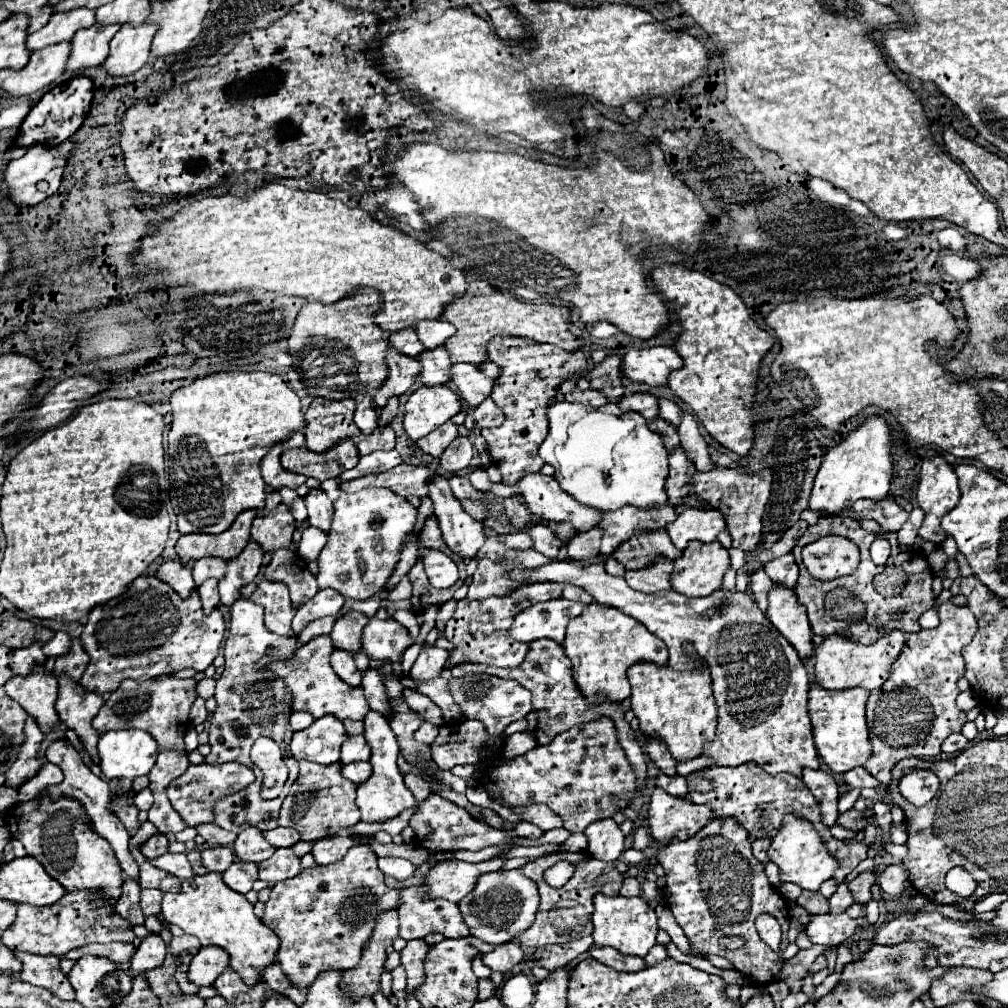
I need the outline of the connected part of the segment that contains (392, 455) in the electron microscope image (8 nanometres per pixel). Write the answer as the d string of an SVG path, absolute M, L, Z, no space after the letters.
M396 450L372 452L368 456L362 456L358 466L344 474L344 480L354 480L354 478L360 478L360 476L368 476L368 474L388 472L388 470L392 470L398 464L402 464L402 458L400 458L400 454Z

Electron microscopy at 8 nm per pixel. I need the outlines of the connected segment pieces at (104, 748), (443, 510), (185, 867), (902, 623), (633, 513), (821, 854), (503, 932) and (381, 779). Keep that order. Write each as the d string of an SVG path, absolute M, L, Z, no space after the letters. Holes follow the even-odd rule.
M144 730L106 732L98 742L100 768L108 778L138 778L146 776L158 756L158 744Z
M436 476L430 484L430 498L434 502L434 514L440 522L442 536L448 548L460 558L476 558L480 546L484 544L482 522L472 520L460 502L454 498L448 480Z
M166 852L164 856L158 856L156 860L150 860L150 864L154 864L156 868L160 870L166 870L182 880L192 880L194 878L194 872L192 872L192 866L186 858L186 854L170 854Z
M822 518L828 520L828 530L820 530L820 526L808 526L808 530L804 532L804 536L798 540L796 548L794 548L794 556L796 562L800 566L800 578L798 578L798 586L796 586L796 596L798 602L806 606L808 612L808 620L810 620L810 628L814 634L818 636L844 636L848 640L854 640L858 644L874 644L878 638L882 638L884 634L892 632L892 630L902 630L902 632L918 632L920 624L918 618L922 616L922 612L930 610L934 604L934 596L932 596L932 572L930 566L926 562L926 558L916 552L916 550L908 550L902 552L898 542L896 542L896 534L888 532L888 534L870 534L864 532L862 528L854 528L858 524L852 524L850 518ZM828 534L842 534L846 538L850 538L858 548L860 548L860 564L858 568L850 574L850 576L842 576L836 580L814 580L806 566L802 564L800 552L806 544L828 536ZM876 536L884 536L890 544L892 544L892 552L890 558L886 560L886 564L876 566L870 558L870 542ZM898 610L904 610L904 614L900 618L894 618L894 614Z
M624 506L614 512L604 514L604 522L598 524L604 532L602 536L602 556L610 556L620 544L630 540L636 532L652 532L660 530L666 524L674 522L678 516L676 508L672 506L656 506L656 510L642 510Z
M788 814L784 818L784 826L778 832L778 836L772 840L772 846L768 850L768 858L780 868L780 880L782 882L792 882L798 884L804 890L818 892L820 884L828 878L832 878L836 870L836 860L828 854L826 846L822 844L818 832L814 830L812 824Z
M500 870L480 876L476 890L472 890L472 894L460 900L460 912L472 936L488 944L500 946L512 942L518 934L532 926L538 912L538 904L540 904L538 886L534 880L526 878L522 870Z
M370 710L370 714L364 718L364 738L372 748L372 776L358 786L358 796L356 796L356 806L360 808L360 820L362 822L386 822L396 818L402 810L410 808L414 804L414 796L410 794L410 790L404 786L402 774L396 766L396 758L398 758L398 742L396 736L390 728L390 722L386 718L380 718L380 714L376 714L374 710Z

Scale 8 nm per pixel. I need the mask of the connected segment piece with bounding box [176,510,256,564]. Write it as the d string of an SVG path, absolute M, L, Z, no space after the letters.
M246 510L236 518L232 524L232 530L226 530L222 534L210 536L210 534L184 534L176 542L176 554L182 564L188 564L190 560L200 560L206 556L218 556L224 560L236 558L246 544L250 542L250 526L256 512Z

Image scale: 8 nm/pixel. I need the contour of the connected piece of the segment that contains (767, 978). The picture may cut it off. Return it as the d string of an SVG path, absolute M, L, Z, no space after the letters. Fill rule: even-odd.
M732 818L712 820L694 838L688 838L684 842L670 842L666 848L660 848L660 864L666 870L664 898L676 922L686 932L694 954L702 958L710 954L728 958L738 972L760 982L754 986L764 986L780 978L780 970L784 964L782 950L786 950L788 946L788 904L780 896L780 892L770 886L764 874L764 864L756 862L750 850L748 834L744 834L744 830L740 830L740 826L732 822ZM760 914L770 914L780 922L780 952L774 952L758 936L754 920ZM722 936L740 936L744 938L744 946L738 950L728 950L720 946Z

